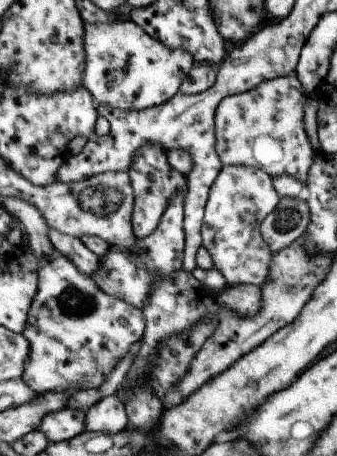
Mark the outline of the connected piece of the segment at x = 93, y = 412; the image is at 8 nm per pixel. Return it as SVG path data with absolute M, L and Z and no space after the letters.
M115 394L99 399L85 411L84 431L117 433L127 425L124 405Z

